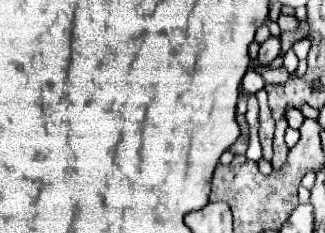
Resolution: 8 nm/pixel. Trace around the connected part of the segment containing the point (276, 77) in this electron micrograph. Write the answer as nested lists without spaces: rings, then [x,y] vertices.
[[[284,66],[279,68],[251,68],[258,74],[260,74],[265,81],[265,83],[270,84],[283,84],[285,83],[290,74]]]

